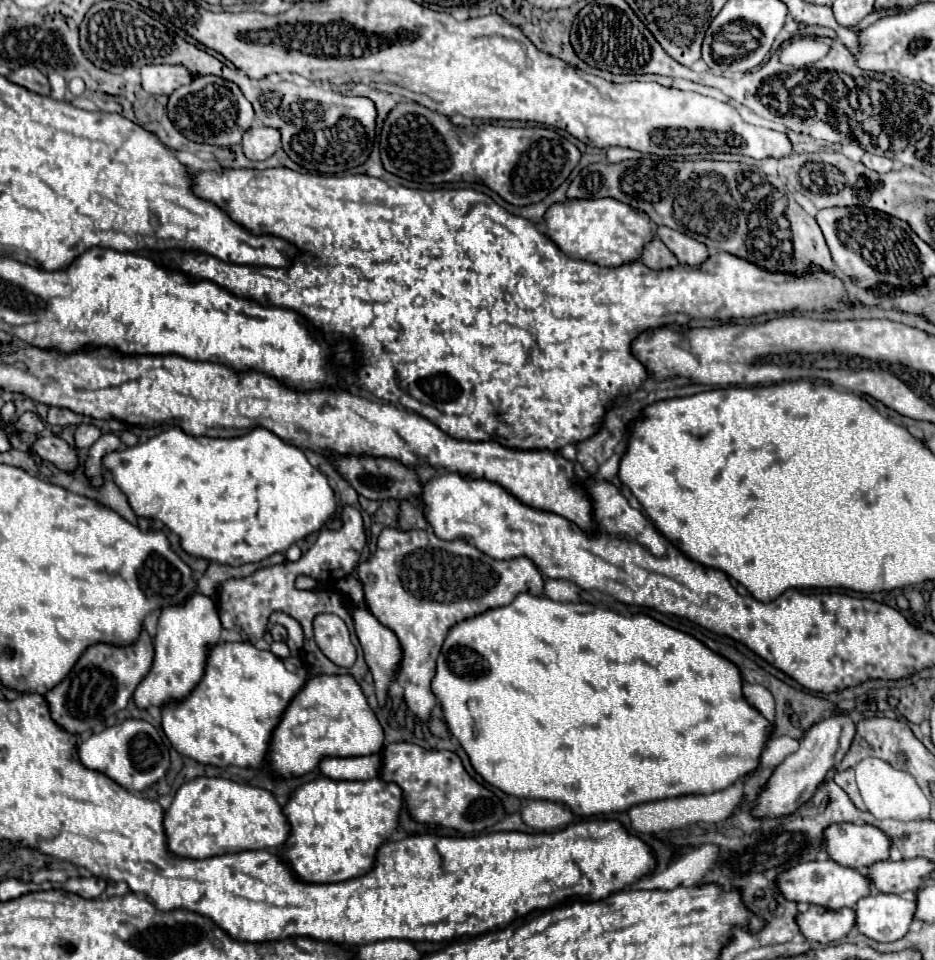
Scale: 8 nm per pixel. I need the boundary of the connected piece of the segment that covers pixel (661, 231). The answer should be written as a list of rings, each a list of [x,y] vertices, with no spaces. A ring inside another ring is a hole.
[[[659,226],[655,232],[657,232],[657,238],[665,242],[665,246],[677,256],[681,264],[701,266],[709,258],[709,250],[705,248],[705,244],[697,244],[697,240],[689,240],[689,236],[677,230]]]

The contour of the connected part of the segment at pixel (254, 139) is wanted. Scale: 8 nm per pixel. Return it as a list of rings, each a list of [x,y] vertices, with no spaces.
[[[253,126],[243,136],[243,152],[249,160],[267,160],[281,148],[281,134],[269,126]]]

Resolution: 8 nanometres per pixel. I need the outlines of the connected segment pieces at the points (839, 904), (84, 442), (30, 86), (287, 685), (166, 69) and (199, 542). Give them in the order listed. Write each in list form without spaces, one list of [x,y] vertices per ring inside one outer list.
[[[813,860],[813,862],[797,864],[797,866],[789,868],[789,870],[779,872],[775,884],[777,884],[779,894],[785,900],[817,904],[817,906],[823,906],[823,908],[829,908],[829,910],[837,910],[837,908],[843,908],[843,906],[853,908],[853,904],[861,896],[867,896],[869,890],[871,890],[871,884],[869,884],[867,876],[863,876],[861,872],[851,870],[851,868],[841,868],[833,860],[825,860],[825,862]]]
[[[81,424],[77,430],[75,430],[75,448],[77,450],[87,450],[91,448],[97,438],[101,436],[101,430],[91,426],[91,424]]]
[[[21,66],[17,70],[13,70],[9,76],[7,76],[13,84],[19,84],[35,94],[49,94],[49,82],[47,82],[47,76],[43,76],[41,72],[37,72],[37,68],[33,66]]]
[[[251,642],[213,644],[207,654],[205,674],[201,682],[191,690],[191,694],[185,696],[185,700],[165,702],[161,706],[161,726],[171,746],[181,756],[213,766],[259,768],[265,762],[271,732],[277,726],[281,712],[287,708],[289,700],[301,690],[307,674],[309,672],[299,658],[277,658],[269,650],[257,650]]]
[[[143,66],[141,68],[143,90],[149,94],[171,94],[179,86],[189,84],[193,80],[191,72],[185,66]]]
[[[169,428],[143,444],[111,452],[103,464],[139,518],[163,522],[179,536],[181,548],[187,554],[211,562],[229,566],[257,562],[275,552],[285,552],[299,538],[321,526],[339,528],[335,516],[337,502],[327,478],[309,464],[303,450],[265,428],[255,428],[239,438],[189,436],[181,428]]]

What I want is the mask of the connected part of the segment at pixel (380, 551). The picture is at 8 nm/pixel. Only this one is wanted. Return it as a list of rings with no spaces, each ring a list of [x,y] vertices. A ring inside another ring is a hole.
[[[385,528],[377,540],[377,550],[365,562],[357,566],[357,574],[373,574],[375,580],[363,580],[363,594],[367,610],[389,630],[395,632],[399,646],[403,650],[403,658],[399,662],[399,672],[395,680],[403,686],[403,698],[409,710],[421,720],[429,718],[431,708],[437,704],[431,692],[431,678],[435,672],[437,652],[441,650],[441,640],[445,640],[445,632],[449,628],[469,616],[477,616],[489,608],[505,606],[519,592],[529,592],[533,596],[543,594],[543,576],[535,568],[529,558],[511,558],[511,560],[493,560],[487,554],[471,546],[465,540],[439,540],[433,532],[427,530],[397,530]]]

